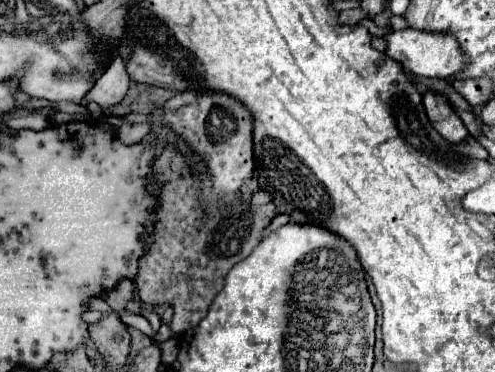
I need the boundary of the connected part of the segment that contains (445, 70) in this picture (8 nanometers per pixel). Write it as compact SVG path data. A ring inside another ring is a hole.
M388 29L388 33L382 39L386 41L386 57L398 61L408 73L448 79L448 75L452 75L452 71L460 67L460 51L456 51L456 41L452 39L452 35L428 35L424 31Z

